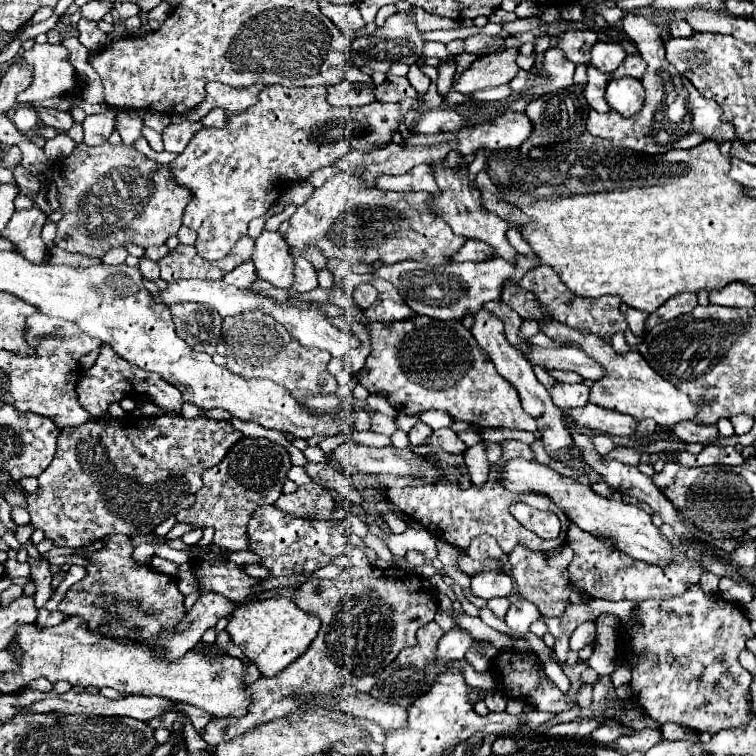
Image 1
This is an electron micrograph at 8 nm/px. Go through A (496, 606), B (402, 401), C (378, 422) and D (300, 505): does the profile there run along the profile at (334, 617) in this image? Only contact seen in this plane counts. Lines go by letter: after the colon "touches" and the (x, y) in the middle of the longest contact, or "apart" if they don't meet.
A: apart
B: apart
C: apart
D: apart

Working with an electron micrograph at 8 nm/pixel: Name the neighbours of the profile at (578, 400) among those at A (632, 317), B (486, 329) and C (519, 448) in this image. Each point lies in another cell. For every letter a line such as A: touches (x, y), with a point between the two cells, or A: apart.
A: apart
B: touches (553, 401)
C: apart

